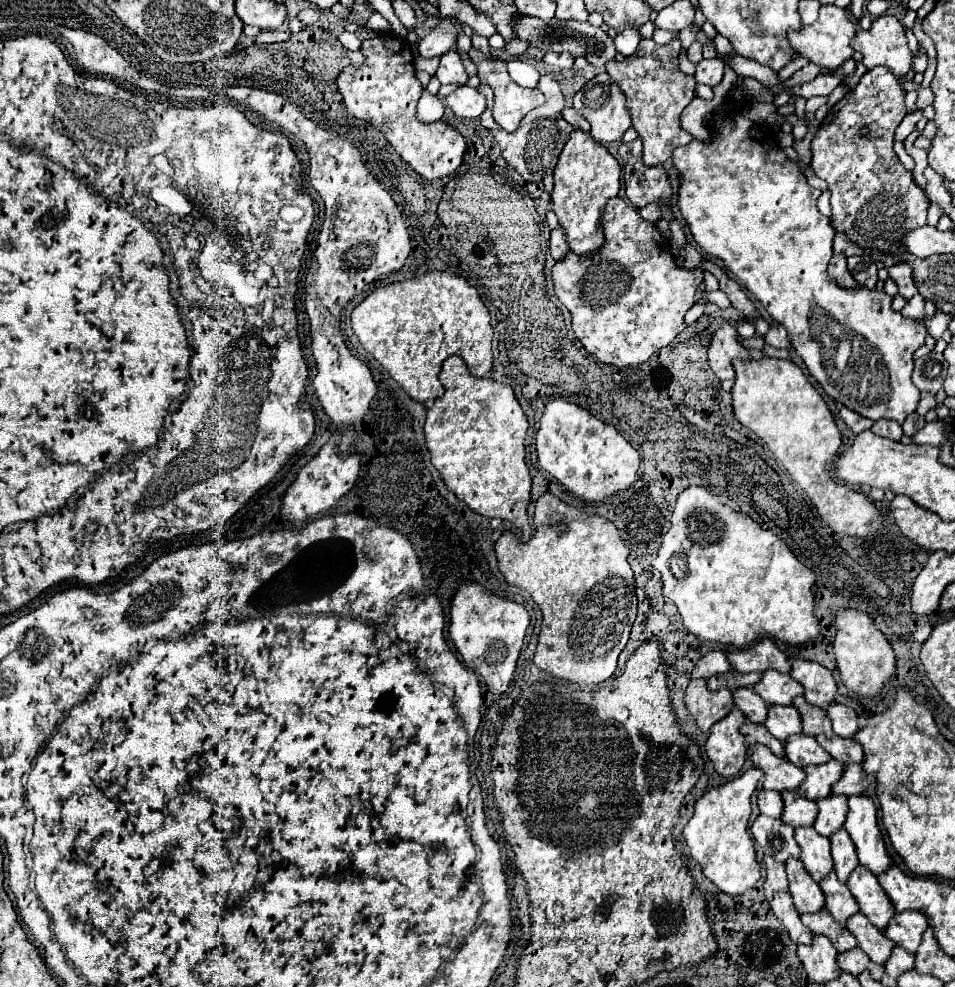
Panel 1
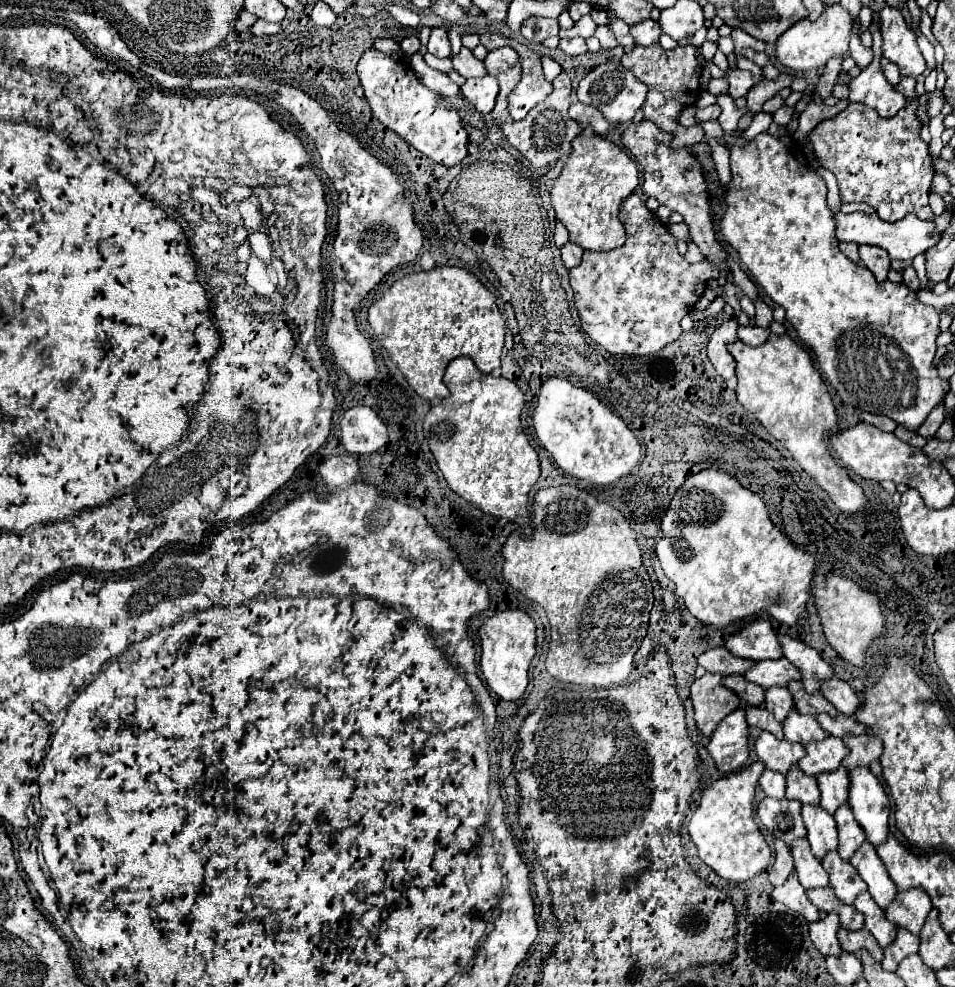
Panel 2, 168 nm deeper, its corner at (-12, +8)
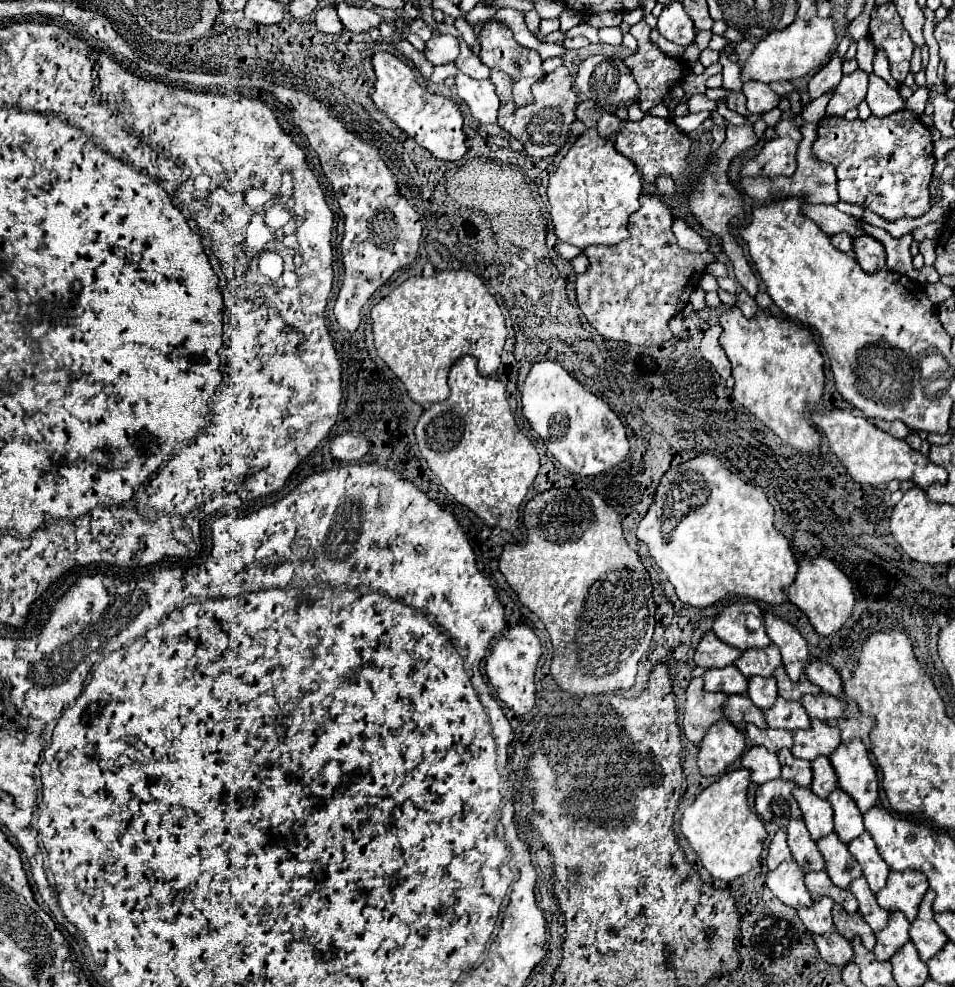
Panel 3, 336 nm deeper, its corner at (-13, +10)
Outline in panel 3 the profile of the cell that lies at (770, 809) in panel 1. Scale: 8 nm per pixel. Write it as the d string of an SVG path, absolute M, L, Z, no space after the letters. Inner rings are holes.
M750 747L742 759L740 759L742 767L746 767L748 771L752 771L752 783L762 785L770 779L778 779L780 777L780 765L778 765L778 757L774 753L770 753L768 749L762 747Z

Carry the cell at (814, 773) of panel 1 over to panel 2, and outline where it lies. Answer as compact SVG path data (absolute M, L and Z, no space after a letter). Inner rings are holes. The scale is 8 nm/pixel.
M827 737L821 743L809 743L805 747L805 751L807 751L807 755L801 759L799 767L809 777L817 777L821 773L835 771L849 753L845 743L837 737Z

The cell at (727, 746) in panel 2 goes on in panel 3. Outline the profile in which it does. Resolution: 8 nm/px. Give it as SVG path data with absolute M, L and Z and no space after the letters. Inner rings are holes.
M716 721L700 741L698 769L706 777L722 775L736 759L746 751L744 733L738 731L730 721Z

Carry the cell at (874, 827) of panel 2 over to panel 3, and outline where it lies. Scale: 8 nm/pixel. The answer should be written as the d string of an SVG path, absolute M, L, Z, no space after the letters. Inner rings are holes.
M854 737L848 743L842 741L828 759L834 765L838 787L854 797L862 813L878 803L876 769L868 759L868 751L862 739Z

